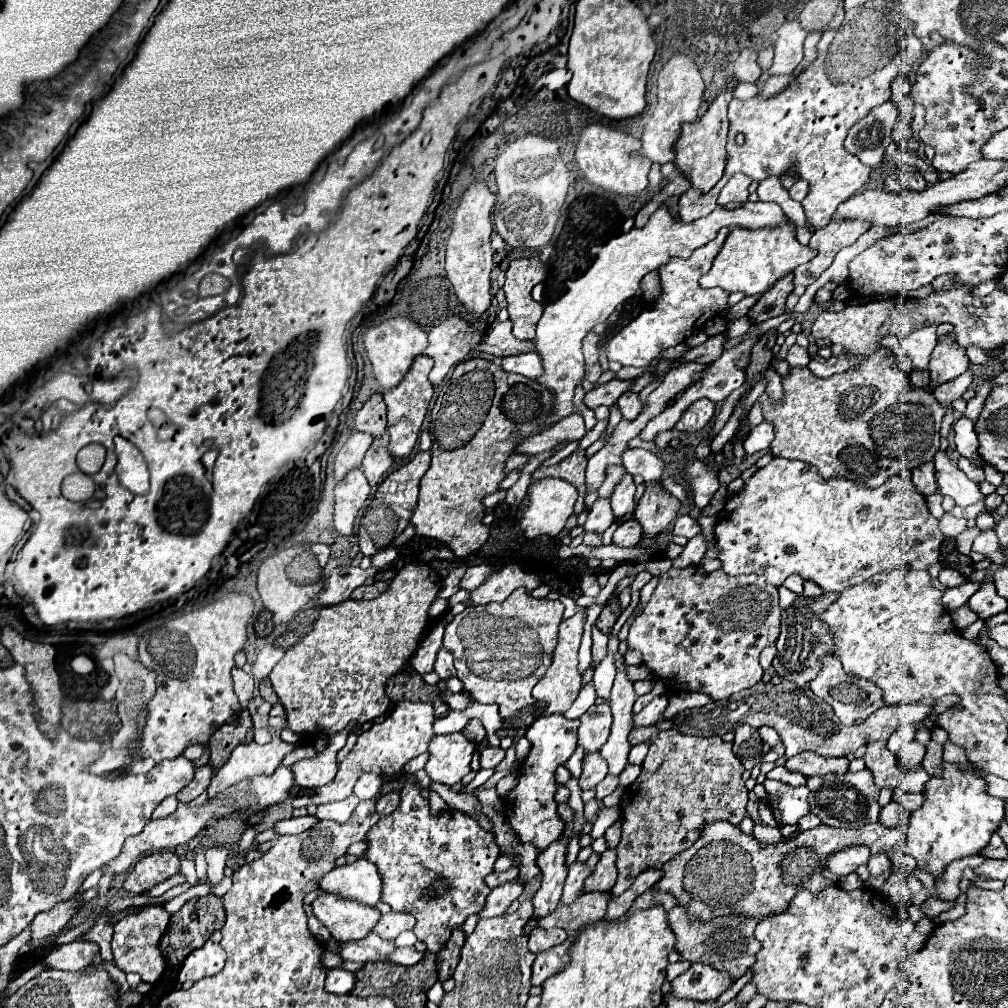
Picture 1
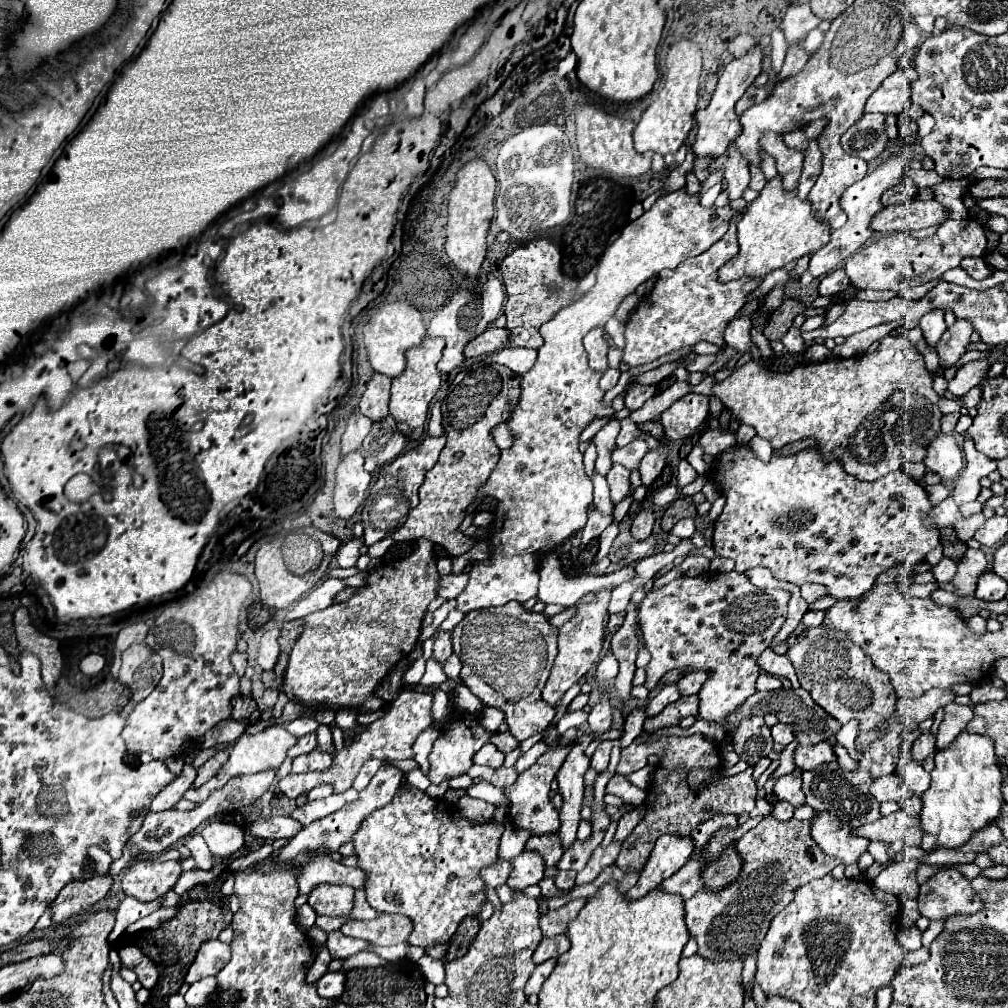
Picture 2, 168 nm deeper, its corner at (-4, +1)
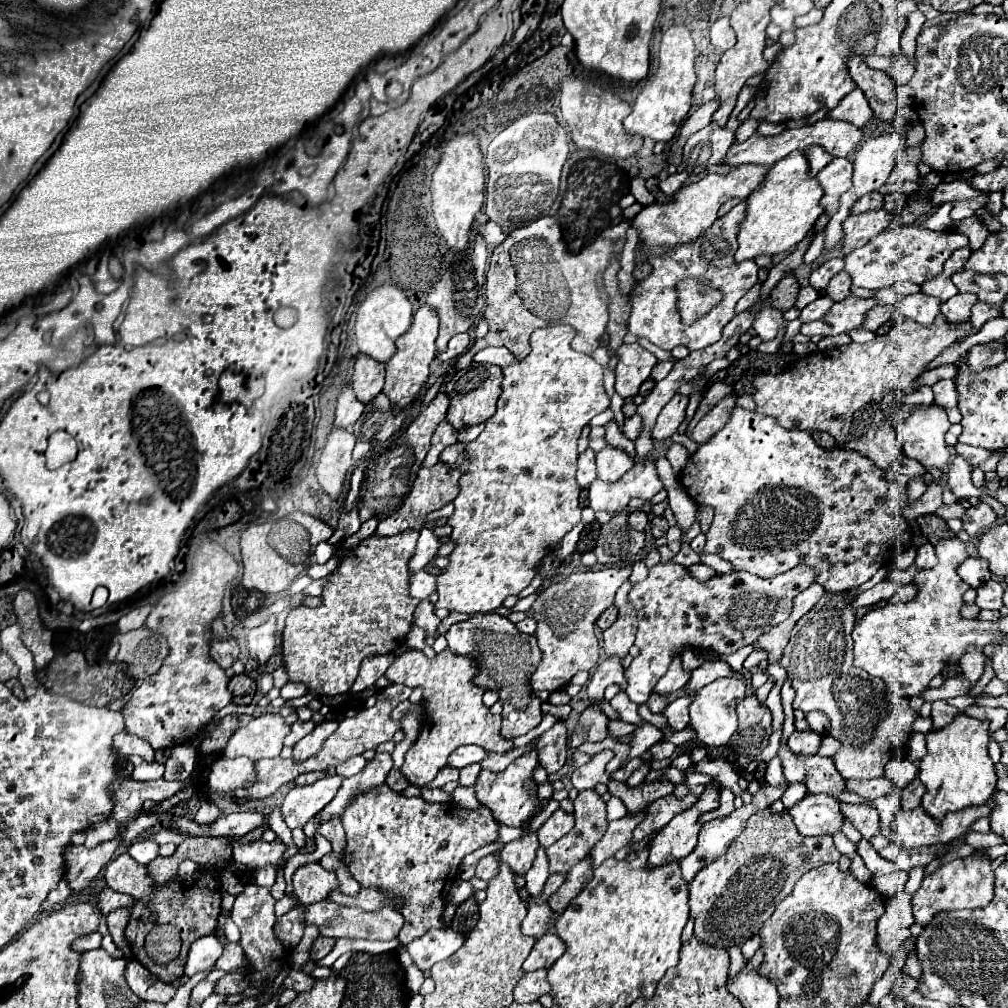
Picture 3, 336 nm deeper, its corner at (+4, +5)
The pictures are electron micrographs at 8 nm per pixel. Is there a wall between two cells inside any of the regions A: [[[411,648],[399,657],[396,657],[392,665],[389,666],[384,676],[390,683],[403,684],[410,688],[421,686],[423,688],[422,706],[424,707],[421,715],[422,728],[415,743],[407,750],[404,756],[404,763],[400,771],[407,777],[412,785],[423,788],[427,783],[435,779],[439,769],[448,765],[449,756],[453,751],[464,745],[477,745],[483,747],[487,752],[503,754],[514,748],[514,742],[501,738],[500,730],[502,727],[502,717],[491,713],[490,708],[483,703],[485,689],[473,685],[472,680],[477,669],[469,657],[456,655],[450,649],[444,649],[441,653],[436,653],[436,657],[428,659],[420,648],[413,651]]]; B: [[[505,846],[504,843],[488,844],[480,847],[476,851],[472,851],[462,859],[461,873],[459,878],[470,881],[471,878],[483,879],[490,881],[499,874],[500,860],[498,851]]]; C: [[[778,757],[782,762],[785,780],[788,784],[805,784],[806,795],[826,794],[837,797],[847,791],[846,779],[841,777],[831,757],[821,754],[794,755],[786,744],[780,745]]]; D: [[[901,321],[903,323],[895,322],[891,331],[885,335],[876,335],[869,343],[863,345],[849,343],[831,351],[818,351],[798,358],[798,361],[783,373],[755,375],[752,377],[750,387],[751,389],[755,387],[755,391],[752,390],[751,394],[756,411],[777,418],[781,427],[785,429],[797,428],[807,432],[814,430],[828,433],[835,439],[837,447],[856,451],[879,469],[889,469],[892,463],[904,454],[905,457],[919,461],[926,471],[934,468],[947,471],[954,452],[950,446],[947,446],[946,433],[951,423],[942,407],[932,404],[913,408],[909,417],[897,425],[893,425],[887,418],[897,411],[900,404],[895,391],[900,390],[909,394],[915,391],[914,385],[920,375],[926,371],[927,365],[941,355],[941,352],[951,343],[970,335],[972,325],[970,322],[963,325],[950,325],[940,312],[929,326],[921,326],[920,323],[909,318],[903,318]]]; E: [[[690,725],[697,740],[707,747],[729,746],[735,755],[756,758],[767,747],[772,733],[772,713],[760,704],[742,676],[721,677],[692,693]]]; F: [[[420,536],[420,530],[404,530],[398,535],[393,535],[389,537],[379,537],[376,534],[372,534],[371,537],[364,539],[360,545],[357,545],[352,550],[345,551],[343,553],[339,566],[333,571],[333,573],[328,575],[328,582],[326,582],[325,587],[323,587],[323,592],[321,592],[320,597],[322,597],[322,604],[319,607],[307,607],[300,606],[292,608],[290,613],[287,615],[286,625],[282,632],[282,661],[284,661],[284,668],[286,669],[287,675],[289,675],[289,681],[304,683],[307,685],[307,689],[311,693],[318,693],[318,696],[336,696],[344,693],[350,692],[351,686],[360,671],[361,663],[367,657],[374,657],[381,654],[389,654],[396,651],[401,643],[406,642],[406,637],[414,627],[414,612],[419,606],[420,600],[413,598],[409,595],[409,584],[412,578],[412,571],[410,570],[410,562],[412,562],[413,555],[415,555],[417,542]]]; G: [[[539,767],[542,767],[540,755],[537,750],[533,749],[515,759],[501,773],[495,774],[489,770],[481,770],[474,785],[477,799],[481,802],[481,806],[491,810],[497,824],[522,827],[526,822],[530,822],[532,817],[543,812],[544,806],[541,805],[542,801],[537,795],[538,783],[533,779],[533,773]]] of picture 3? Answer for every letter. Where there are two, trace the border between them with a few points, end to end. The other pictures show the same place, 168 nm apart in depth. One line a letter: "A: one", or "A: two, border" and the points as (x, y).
A: one
B: two, border (497, 854), (491, 852), (485, 855), (475, 865), (475, 876)
C: one
D: two, border (896, 425), (896, 435), (902, 453)
E: two, border (750, 692), (735, 707), (737, 726), (728, 740), (728, 744)
F: one
G: one

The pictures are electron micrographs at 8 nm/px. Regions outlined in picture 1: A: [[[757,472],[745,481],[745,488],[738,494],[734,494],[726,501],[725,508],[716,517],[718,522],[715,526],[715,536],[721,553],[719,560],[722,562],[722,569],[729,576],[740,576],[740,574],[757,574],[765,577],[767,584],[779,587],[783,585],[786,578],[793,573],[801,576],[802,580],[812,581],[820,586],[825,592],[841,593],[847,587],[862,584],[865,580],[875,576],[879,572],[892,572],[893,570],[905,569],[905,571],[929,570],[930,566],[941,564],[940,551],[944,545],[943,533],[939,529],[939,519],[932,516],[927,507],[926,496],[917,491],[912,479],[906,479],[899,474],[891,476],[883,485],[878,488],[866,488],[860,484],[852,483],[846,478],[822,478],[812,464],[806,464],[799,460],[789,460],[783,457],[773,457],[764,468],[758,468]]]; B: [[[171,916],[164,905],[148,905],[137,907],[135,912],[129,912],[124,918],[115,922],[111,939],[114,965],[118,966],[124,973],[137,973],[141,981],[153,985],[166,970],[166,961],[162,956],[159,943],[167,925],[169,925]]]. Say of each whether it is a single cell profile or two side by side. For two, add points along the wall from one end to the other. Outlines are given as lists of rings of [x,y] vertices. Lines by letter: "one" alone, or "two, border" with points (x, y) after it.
A: one
B: one

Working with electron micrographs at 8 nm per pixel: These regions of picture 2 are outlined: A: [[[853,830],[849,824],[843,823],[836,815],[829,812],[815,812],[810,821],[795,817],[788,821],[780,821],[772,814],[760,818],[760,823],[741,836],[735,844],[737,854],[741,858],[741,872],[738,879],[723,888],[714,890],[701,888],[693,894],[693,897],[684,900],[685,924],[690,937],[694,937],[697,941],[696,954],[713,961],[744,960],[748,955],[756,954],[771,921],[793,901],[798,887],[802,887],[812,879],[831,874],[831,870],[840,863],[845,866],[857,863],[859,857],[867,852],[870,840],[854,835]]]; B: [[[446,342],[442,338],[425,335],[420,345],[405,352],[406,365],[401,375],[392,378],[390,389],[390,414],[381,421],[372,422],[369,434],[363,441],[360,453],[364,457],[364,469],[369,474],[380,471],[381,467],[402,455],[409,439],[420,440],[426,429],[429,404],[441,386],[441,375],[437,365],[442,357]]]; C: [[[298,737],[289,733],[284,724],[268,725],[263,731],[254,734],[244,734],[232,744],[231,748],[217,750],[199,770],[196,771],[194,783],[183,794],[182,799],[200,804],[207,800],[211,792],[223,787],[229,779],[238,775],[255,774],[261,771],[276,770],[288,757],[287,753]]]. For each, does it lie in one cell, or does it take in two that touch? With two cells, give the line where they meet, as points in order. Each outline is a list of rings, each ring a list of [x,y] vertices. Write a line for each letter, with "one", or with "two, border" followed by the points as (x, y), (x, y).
A: two, border (809, 821), (811, 838), (827, 854), (837, 857), (842, 862)
B: two, border (389, 414), (394, 418), (396, 428), (408, 439)
C: two, border (230, 748), (228, 757), (216, 772), (199, 786), (192, 786)

